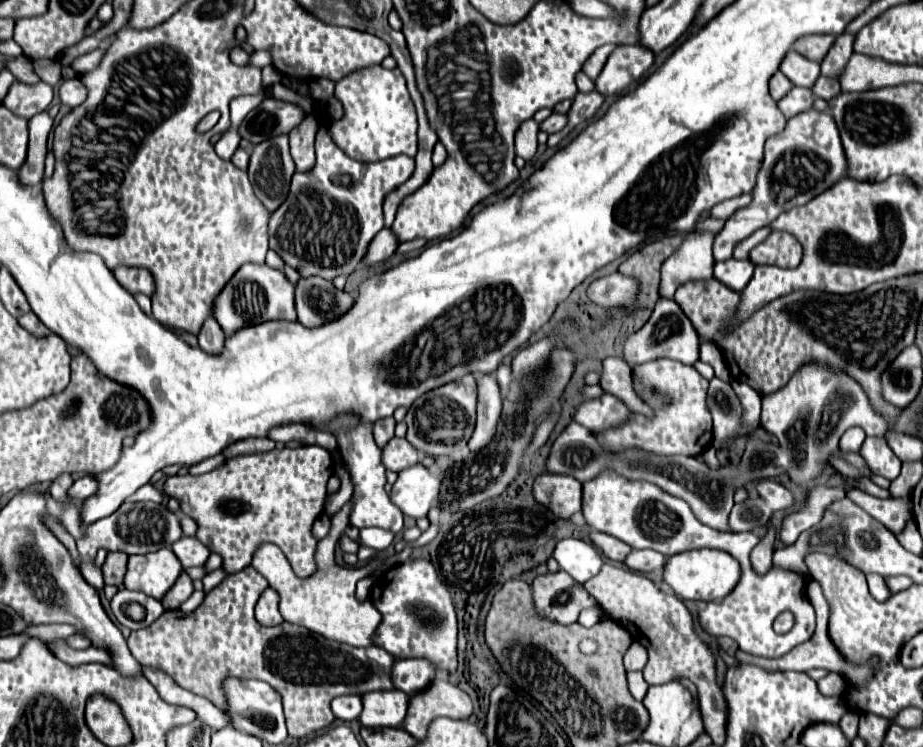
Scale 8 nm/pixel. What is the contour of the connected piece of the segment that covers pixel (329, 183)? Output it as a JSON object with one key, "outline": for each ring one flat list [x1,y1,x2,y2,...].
{"outline":[[327,120,315,140,317,162,309,172,297,172,287,200,269,218,269,248,303,278,321,276,333,280,353,274,365,260,367,248,383,228,383,200,413,174,413,158,393,156,363,164,345,156,327,132]]}

